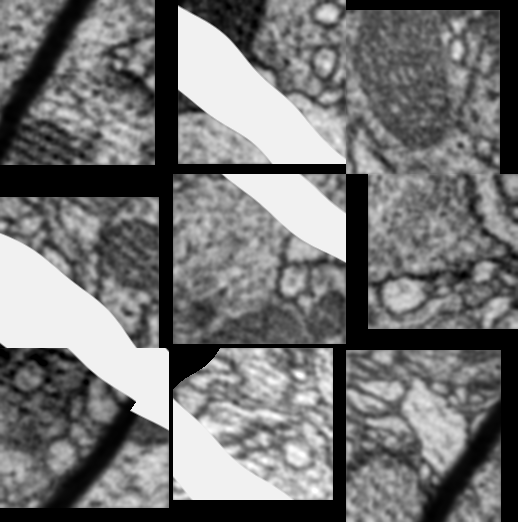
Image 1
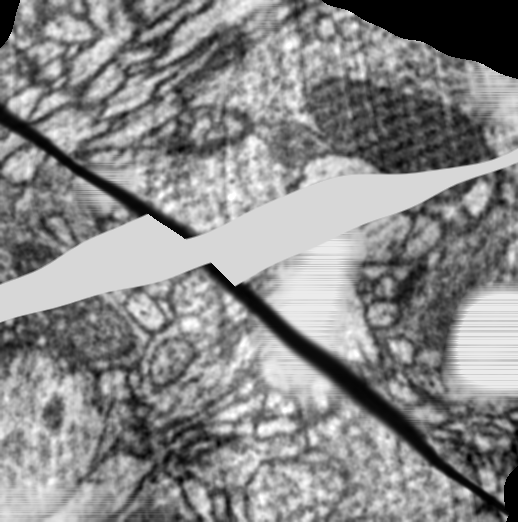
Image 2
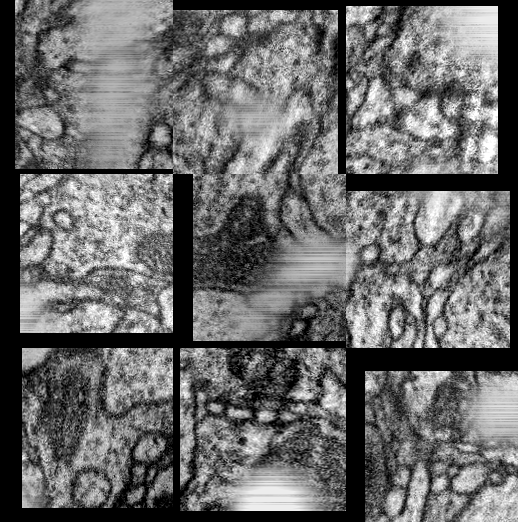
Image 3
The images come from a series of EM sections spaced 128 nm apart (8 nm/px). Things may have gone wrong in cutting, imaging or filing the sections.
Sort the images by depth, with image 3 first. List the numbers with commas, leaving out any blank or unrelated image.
3, 2, 1

